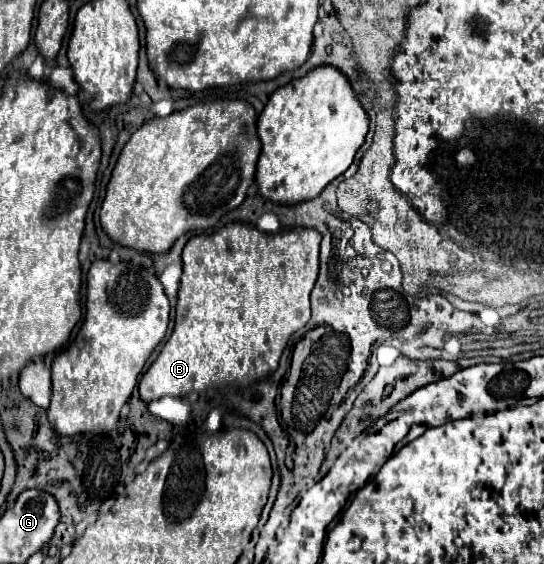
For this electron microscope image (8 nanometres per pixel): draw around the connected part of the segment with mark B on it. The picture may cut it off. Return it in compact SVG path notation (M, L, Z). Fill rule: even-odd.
M232 222L228 226L224 226L222 230L214 232L212 236L194 236L188 240L188 244L184 246L182 252L182 260L184 260L184 272L182 272L182 284L178 290L178 304L176 304L176 324L174 324L174 332L170 336L170 340L164 344L162 352L158 354L158 358L154 360L154 364L146 370L146 374L142 376L140 384L138 384L138 392L140 392L140 400L142 402L152 402L164 396L188 396L190 392L202 392L208 386L214 384L234 384L240 390L248 388L250 384L258 382L258 380L266 380L268 374L272 374L278 368L278 360L280 354L284 350L284 346L288 344L288 338L306 326L306 322L310 320L310 292L314 288L314 282L318 278L318 254L320 254L320 234L312 228L292 228L292 230L282 230L278 234L264 234L260 230L256 230L256 226L250 224L242 224L242 222Z

